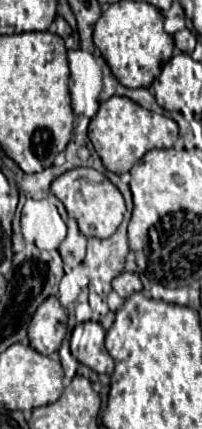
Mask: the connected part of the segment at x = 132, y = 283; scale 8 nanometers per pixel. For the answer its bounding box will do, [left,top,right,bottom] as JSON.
[112,273,142,297]

